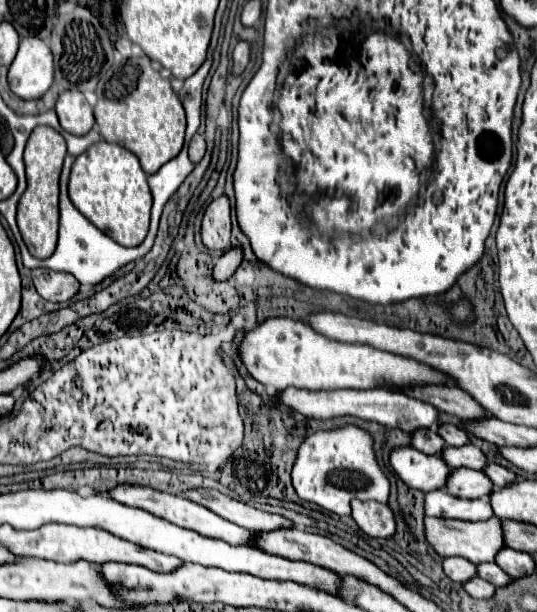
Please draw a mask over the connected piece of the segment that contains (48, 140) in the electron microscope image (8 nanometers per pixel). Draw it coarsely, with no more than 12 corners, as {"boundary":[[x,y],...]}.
{"boundary":[[37,126],[25,146],[17,208],[35,258],[57,244],[63,136]]}

